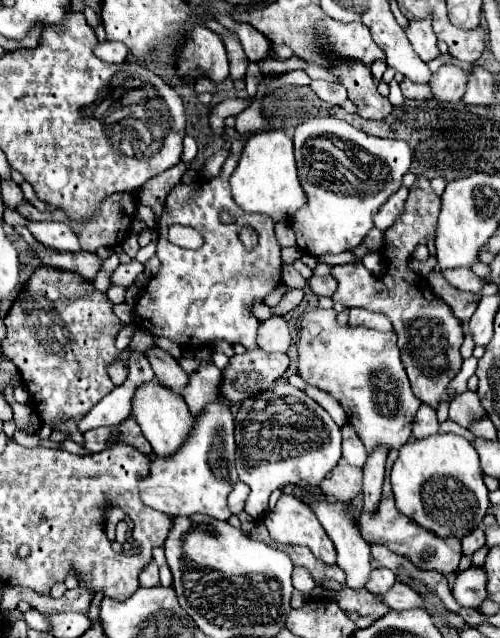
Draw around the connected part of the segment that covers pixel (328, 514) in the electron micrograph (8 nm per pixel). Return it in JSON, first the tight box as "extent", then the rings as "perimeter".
{"extent":[303,486,371,588],"perimeter":[[[303,486],[313,498],[305,498],[303,502],[315,512],[315,516],[319,518],[321,526],[325,528],[325,532],[329,534],[329,538],[333,540],[335,544],[335,550],[337,550],[337,566],[345,570],[347,574],[347,586],[349,588],[365,588],[365,582],[371,574],[371,550],[369,550],[369,544],[363,540],[355,520],[351,518],[351,514],[347,512],[347,508],[341,504],[341,502],[331,502],[323,490],[319,486]]]}

